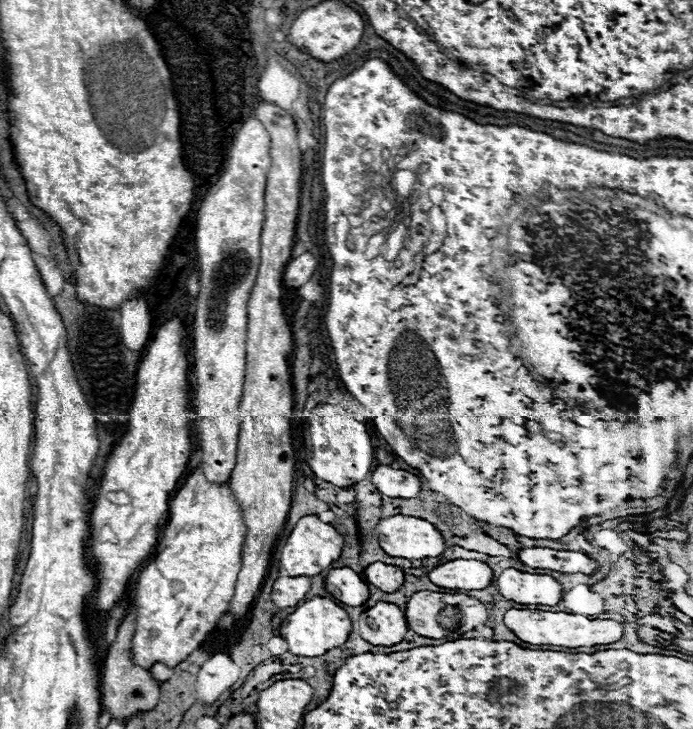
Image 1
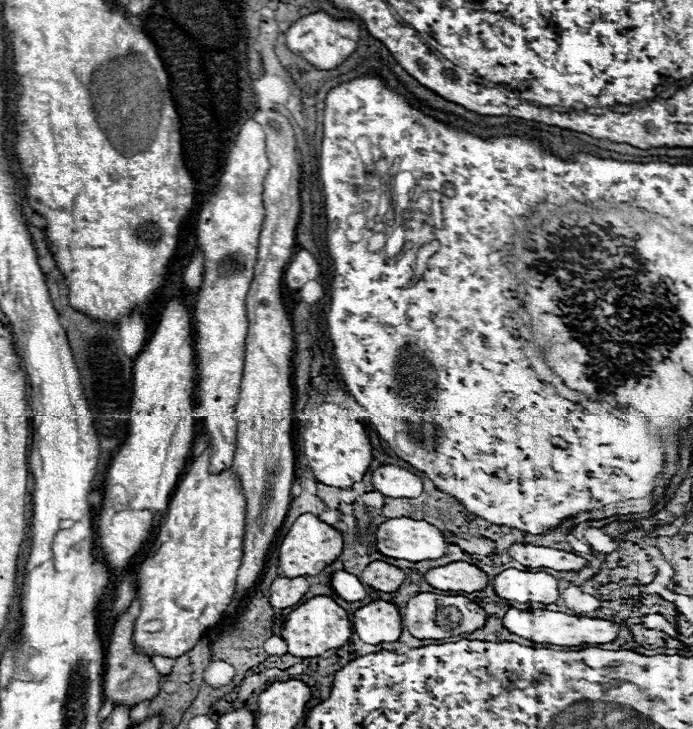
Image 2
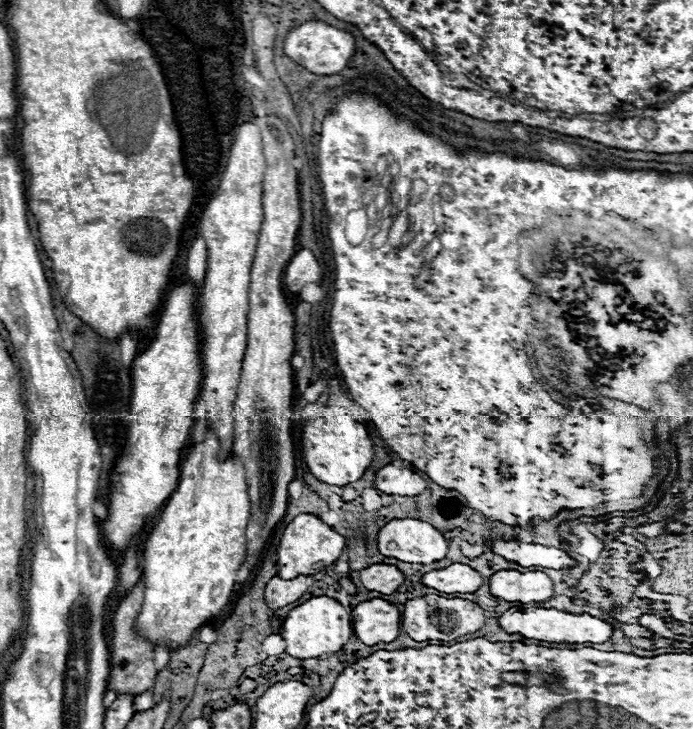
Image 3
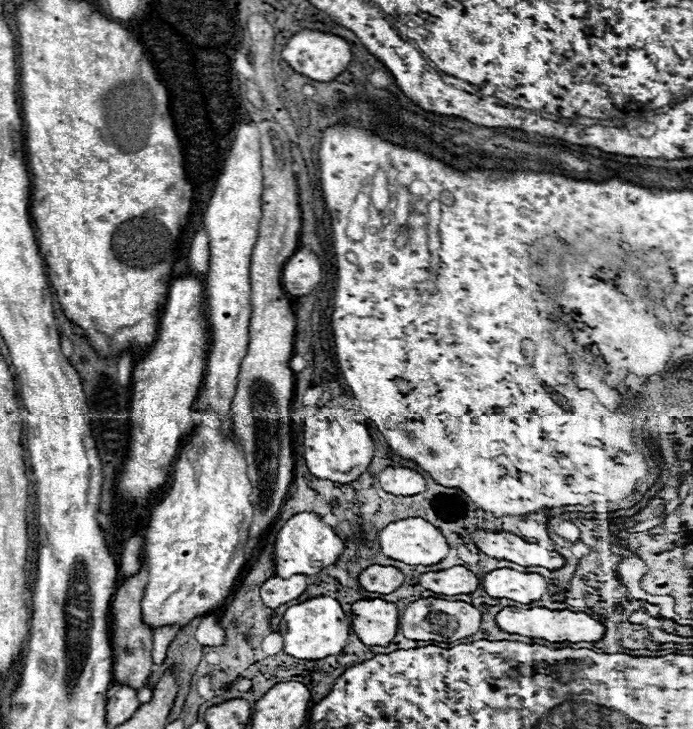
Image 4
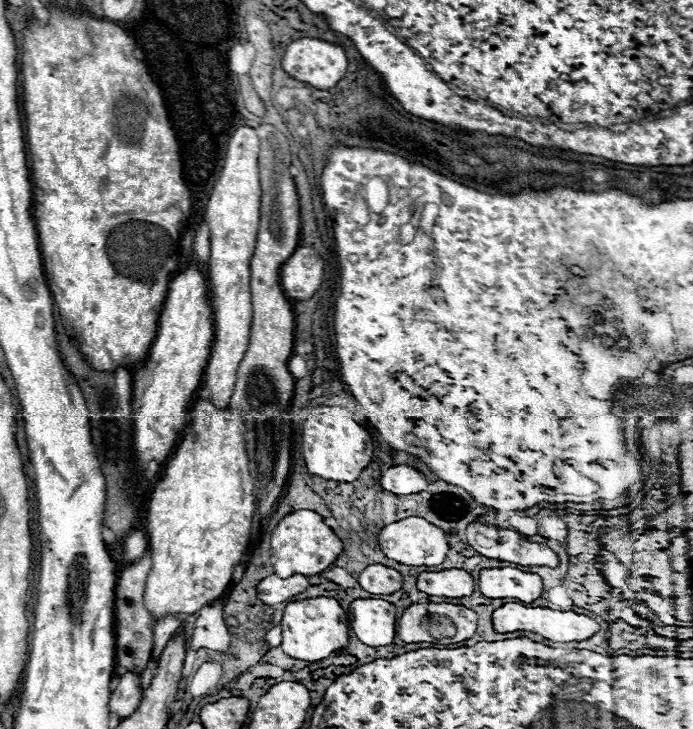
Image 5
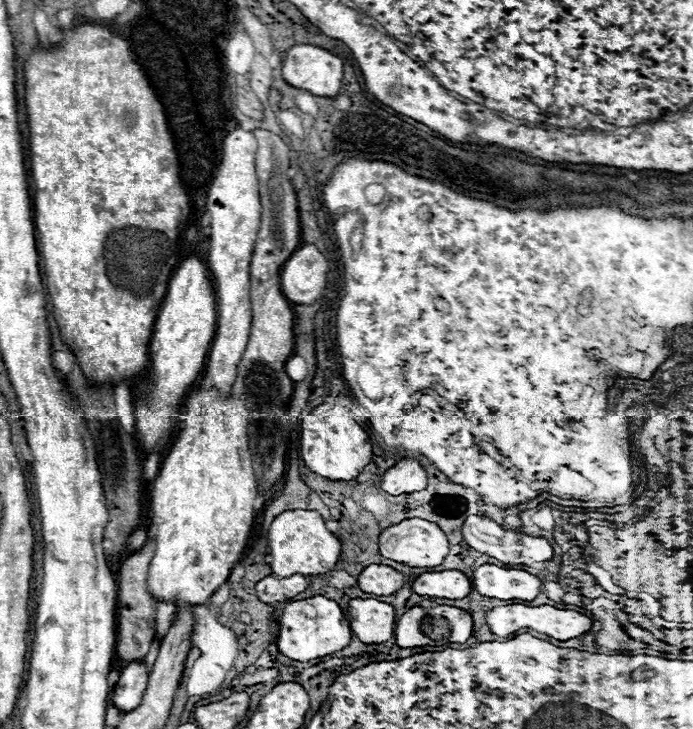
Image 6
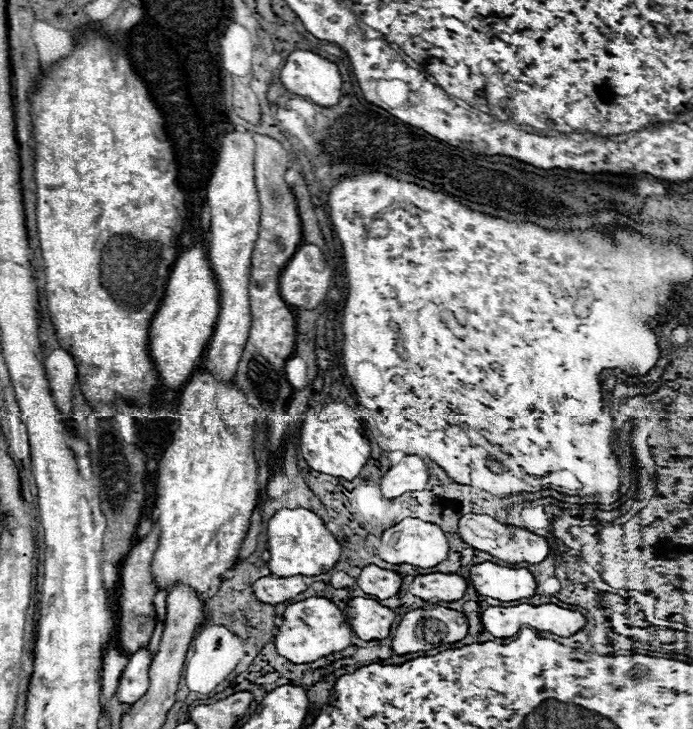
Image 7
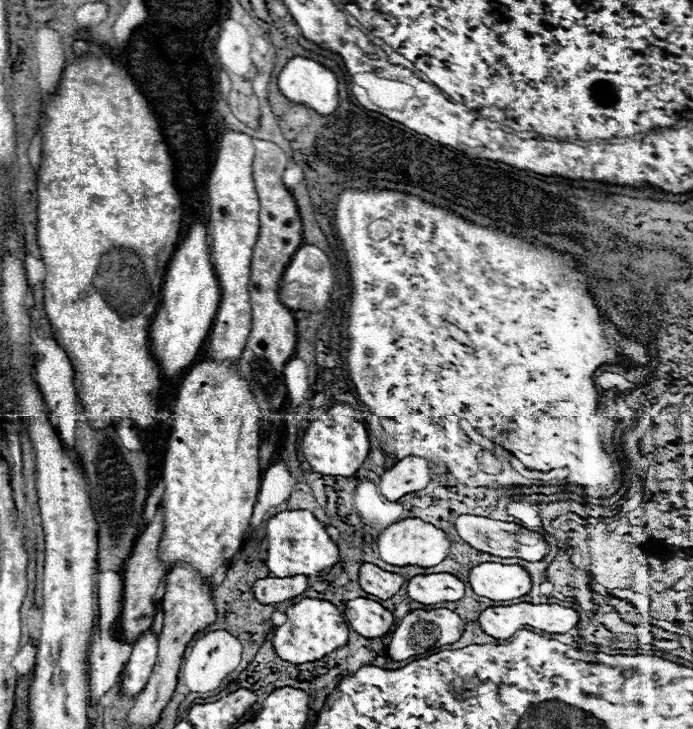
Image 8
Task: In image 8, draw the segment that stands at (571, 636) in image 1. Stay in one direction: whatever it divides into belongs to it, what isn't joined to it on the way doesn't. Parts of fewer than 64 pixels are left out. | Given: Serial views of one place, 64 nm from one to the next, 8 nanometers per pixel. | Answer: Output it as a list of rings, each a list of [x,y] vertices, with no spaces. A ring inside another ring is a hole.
[[[520,602],[520,604],[514,604],[514,606],[490,606],[490,608],[486,608],[480,614],[478,622],[480,622],[480,628],[486,634],[490,634],[492,638],[506,640],[512,634],[516,634],[518,630],[528,628],[528,626],[536,628],[536,630],[542,630],[542,632],[550,632],[550,634],[566,634],[568,630],[576,628],[578,612],[572,610],[572,608],[558,606],[558,604],[528,604],[528,602]]]

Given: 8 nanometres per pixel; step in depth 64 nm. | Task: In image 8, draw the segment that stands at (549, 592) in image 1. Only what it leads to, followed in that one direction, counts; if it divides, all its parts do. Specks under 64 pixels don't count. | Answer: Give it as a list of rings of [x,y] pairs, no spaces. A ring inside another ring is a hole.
[[[482,562],[470,570],[468,580],[478,596],[490,600],[514,600],[532,590],[532,578],[522,566]]]

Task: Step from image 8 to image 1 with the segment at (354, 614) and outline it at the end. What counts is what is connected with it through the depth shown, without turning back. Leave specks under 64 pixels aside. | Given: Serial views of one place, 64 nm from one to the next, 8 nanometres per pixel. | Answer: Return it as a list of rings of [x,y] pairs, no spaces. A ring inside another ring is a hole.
[[[378,602],[360,616],[358,632],[374,646],[394,646],[406,638],[408,620],[396,604]]]

